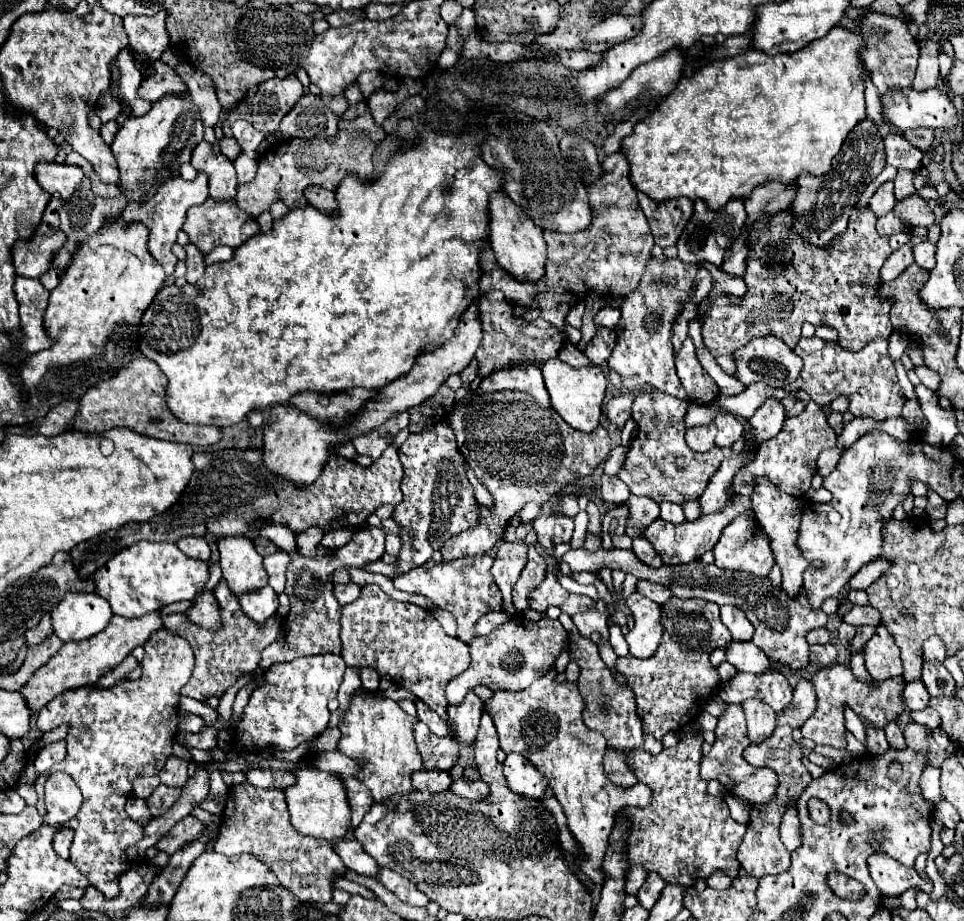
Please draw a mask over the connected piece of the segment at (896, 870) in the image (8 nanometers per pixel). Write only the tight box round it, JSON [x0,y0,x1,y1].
[869,855,919,897]

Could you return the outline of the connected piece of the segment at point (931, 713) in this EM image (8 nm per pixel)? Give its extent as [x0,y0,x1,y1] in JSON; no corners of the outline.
[909,707,939,729]

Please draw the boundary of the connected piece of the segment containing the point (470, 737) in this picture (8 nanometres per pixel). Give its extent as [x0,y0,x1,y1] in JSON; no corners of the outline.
[447,691,483,747]

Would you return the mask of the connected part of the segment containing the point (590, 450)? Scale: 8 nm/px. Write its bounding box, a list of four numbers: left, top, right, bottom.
[441,365,611,559]

